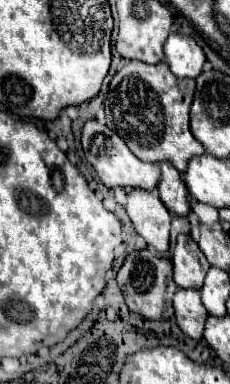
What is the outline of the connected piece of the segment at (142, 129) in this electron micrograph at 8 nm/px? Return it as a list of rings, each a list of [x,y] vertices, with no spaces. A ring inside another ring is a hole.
[[[125,62],[113,76],[105,96],[107,126],[117,132],[129,150],[145,162],[171,162],[181,174],[187,160],[205,152],[189,130],[189,106],[195,92],[195,80],[175,78],[165,62]]]

